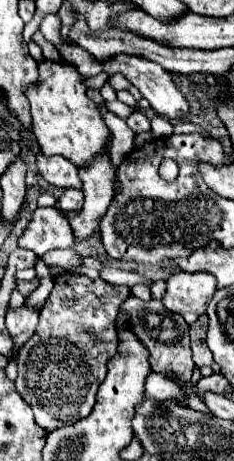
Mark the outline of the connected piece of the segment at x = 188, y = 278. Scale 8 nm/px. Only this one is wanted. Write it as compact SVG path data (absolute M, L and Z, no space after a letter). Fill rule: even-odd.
M176 273L166 281L168 289L162 299L164 307L180 313L192 325L216 293L216 279L210 273Z

